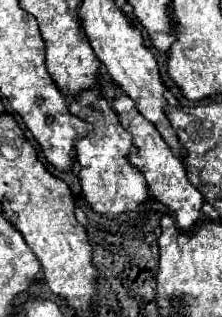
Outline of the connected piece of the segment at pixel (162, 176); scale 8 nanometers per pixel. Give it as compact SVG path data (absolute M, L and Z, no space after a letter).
M122 93L118 99L112 101L112 109L116 111L116 115L120 117L122 127L132 135L134 139L134 147L138 151L138 163L132 163L136 169L142 171L142 175L146 177L148 189L150 193L156 197L156 201L164 203L166 207L170 207L176 213L176 221L180 225L180 229L190 231L200 219L202 219L202 205L204 205L204 197L202 193L188 181L186 177L186 169L180 157L176 157L176 153L164 143L164 139L160 137L160 133L156 131L156 127L144 119L136 105L132 105L130 99L126 99L126 95Z

